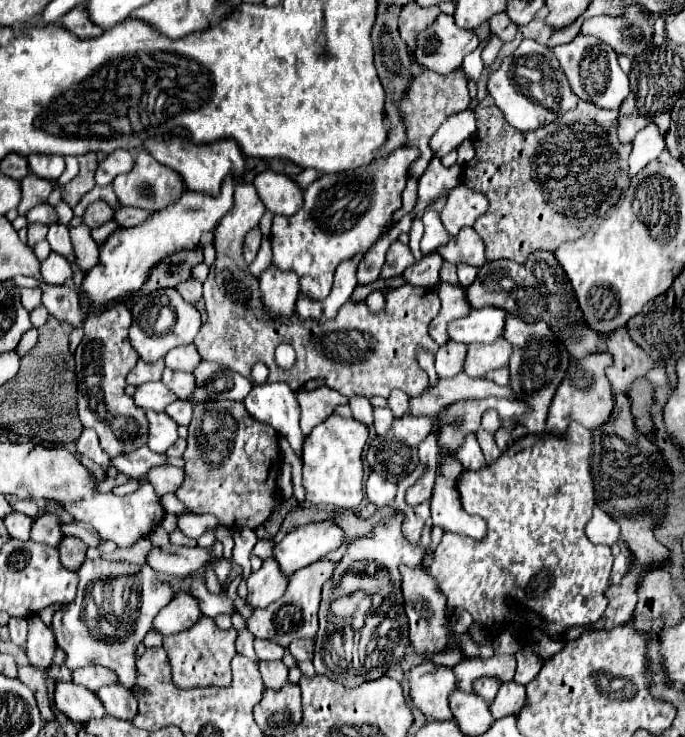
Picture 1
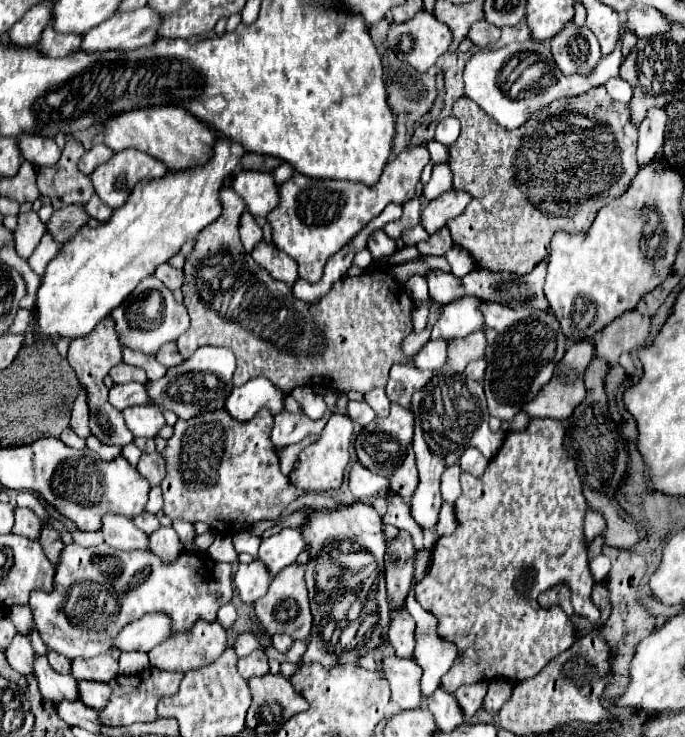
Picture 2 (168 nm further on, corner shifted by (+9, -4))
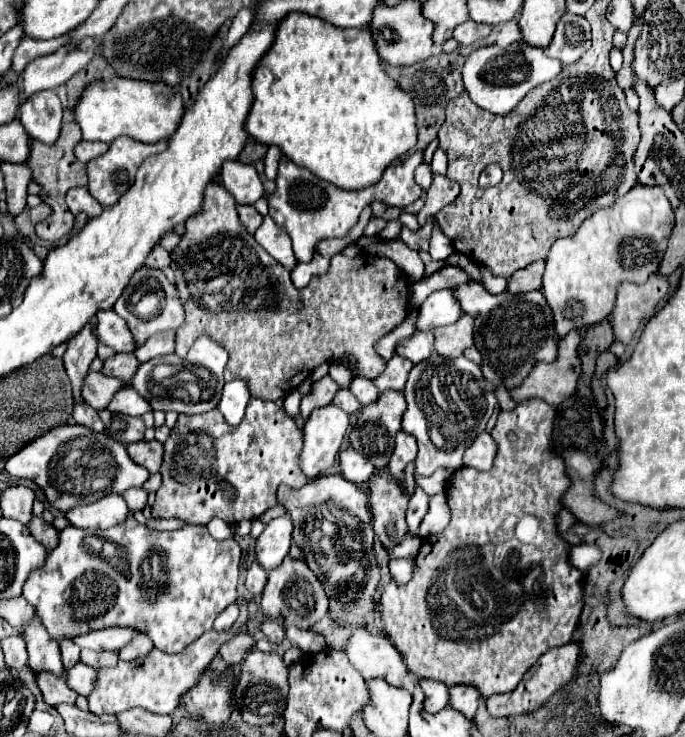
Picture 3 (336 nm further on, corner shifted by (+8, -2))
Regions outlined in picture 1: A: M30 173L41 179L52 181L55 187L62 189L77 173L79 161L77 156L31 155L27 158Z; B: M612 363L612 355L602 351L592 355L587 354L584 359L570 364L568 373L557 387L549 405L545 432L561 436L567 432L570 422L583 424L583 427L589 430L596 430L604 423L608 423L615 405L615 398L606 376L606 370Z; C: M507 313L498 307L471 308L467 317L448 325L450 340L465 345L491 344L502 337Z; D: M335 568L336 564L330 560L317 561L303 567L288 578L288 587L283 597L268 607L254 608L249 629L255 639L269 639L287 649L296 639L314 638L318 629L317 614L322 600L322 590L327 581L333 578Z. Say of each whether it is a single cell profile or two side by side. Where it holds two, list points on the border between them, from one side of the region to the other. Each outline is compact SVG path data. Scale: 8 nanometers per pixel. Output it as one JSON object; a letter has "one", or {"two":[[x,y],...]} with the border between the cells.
{"A":{"two":[[64,157],[64,168],[54,182]]},"B":"one","C":"one","D":"one"}

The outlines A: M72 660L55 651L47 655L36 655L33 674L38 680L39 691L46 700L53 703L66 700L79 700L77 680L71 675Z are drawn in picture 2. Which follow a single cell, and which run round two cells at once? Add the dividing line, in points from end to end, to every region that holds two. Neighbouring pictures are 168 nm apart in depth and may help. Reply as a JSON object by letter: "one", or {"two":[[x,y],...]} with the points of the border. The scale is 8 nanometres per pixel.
{"A":{"two":[[47,655],[48,662],[58,672],[70,674]]}}

